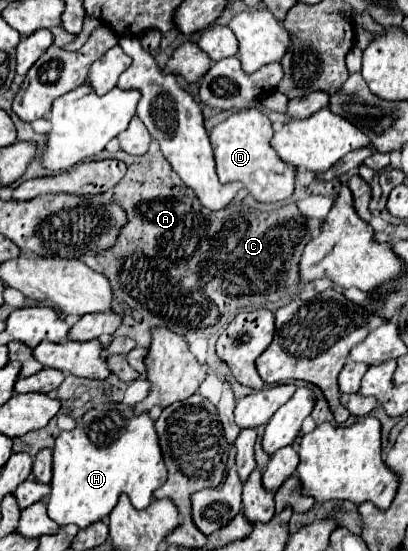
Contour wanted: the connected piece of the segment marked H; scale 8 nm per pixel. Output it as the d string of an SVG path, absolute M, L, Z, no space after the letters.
M118 405L118 415L122 417L124 425L120 431L102 431L98 425L98 419L102 417L100 411L92 409L88 411L72 431L62 431L56 439L56 447L52 451L52 481L50 481L50 497L48 497L48 517L56 521L60 527L66 527L70 523L78 525L80 529L90 527L96 521L102 521L110 515L114 509L118 497L126 493L130 497L130 503L136 509L146 509L152 501L152 493L156 487L160 487L166 481L166 465L162 461L158 435L154 429L154 421L148 413L134 417L132 409L126 405Z

